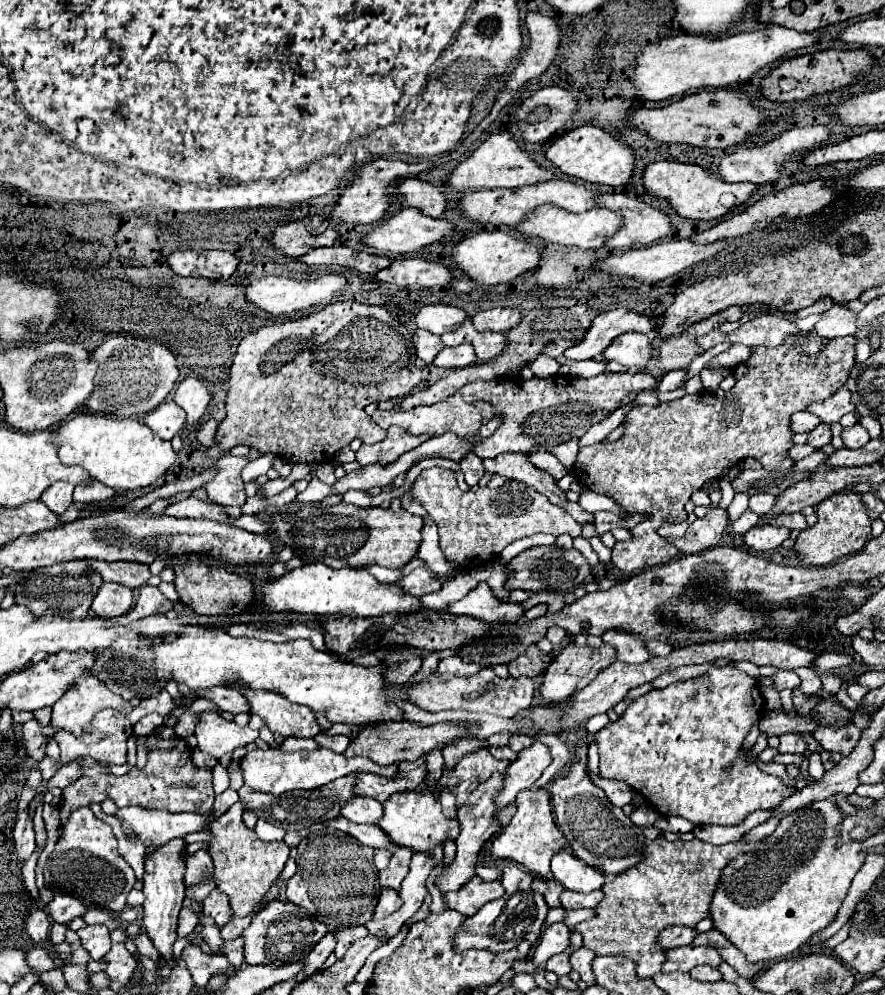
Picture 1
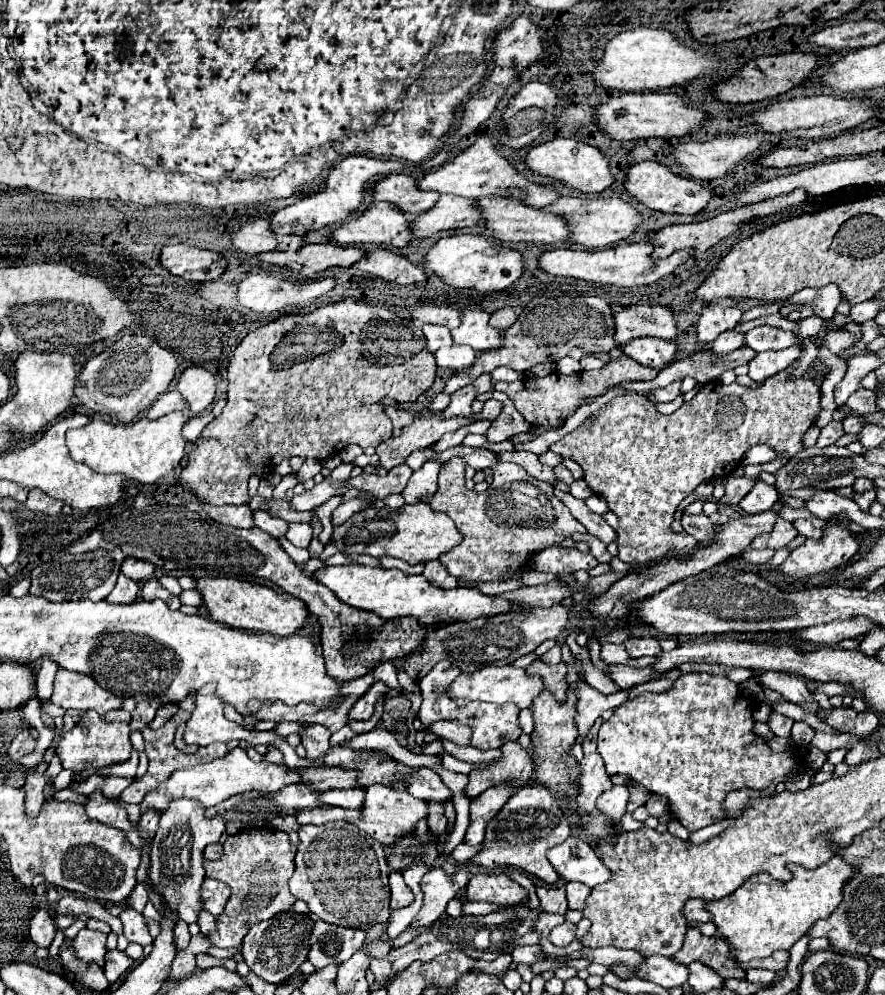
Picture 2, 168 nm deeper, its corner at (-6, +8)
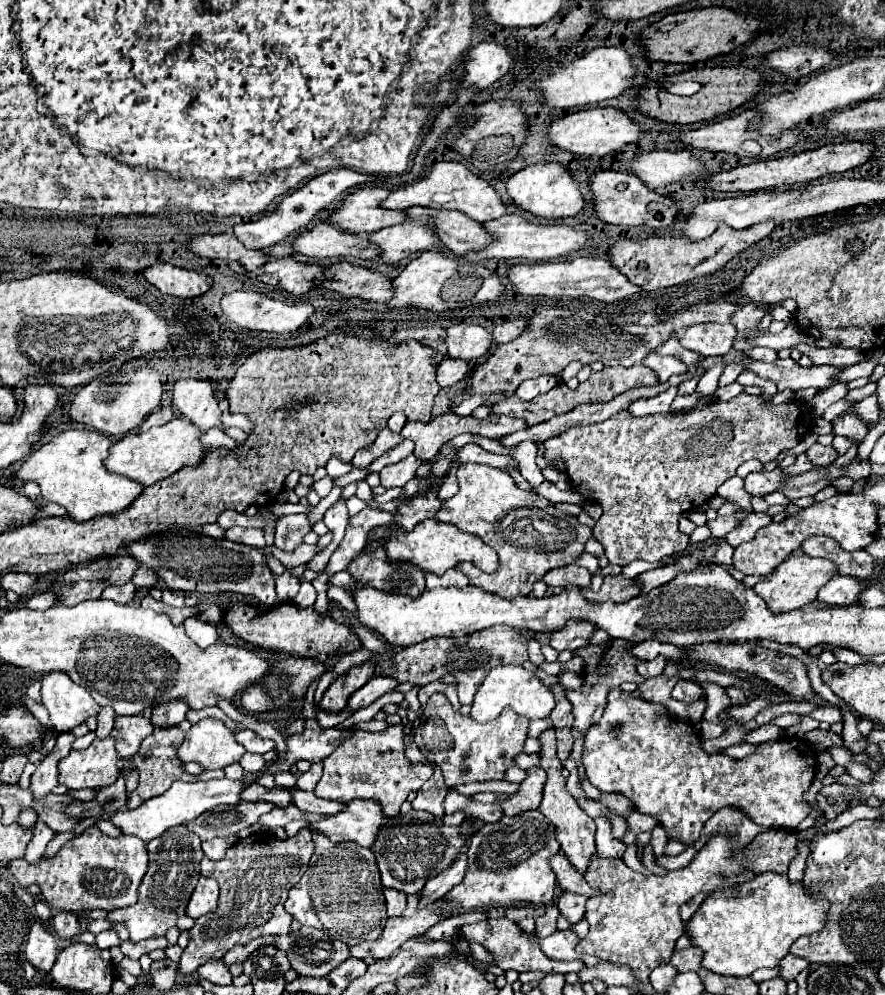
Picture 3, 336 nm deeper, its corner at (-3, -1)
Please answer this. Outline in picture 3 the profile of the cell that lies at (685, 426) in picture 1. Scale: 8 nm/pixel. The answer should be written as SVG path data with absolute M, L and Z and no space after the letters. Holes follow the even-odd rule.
M742 392L728 402L708 402L704 410L688 410L678 414L668 412L632 418L628 410L622 410L604 422L570 428L562 436L546 440L544 458L566 460L572 488L584 496L584 500L598 502L604 508L602 518L592 528L594 538L604 546L604 554L610 564L626 566L632 560L656 562L670 560L672 554L682 554L688 546L688 536L676 530L680 514L700 508L716 496L716 490L724 484L724 480L734 476L742 462L756 458L766 464L776 460L784 450L794 448L810 426L810 410L802 402L792 400L780 406L762 406L760 396Z

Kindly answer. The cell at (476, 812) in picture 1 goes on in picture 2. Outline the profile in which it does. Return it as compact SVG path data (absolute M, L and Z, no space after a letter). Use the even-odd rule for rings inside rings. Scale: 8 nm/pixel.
M457 863L453 875L447 875L441 867L435 867L429 873L425 873L425 877L421 879L421 889L425 893L425 899L421 911L411 923L413 927L431 925L445 913L447 903L469 883L471 877L469 867L471 867L469 863Z

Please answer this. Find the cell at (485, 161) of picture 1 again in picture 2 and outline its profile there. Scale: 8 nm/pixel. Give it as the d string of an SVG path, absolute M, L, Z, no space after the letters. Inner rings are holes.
M479 135L477 141L469 149L459 153L453 161L441 165L439 169L429 171L423 179L419 179L419 185L421 185L421 189L453 193L453 195L461 195L461 197L491 197L491 195L497 195L497 191L501 191L505 187L521 187L527 191L523 201L527 201L533 207L547 207L561 197L549 185L539 185L539 183L533 183L527 177L523 177L513 167L513 163L507 161L507 157L503 157L499 153L499 147L495 145L493 135Z

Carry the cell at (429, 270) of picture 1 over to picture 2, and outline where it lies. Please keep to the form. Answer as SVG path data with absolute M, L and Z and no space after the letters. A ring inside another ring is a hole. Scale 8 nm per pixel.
M371 249L365 259L355 263L355 267L365 273L371 273L375 277L383 277L387 281L399 283L399 285L419 283L419 281L427 279L427 273L423 273L419 269L419 265L415 265L407 257L387 251L387 249Z

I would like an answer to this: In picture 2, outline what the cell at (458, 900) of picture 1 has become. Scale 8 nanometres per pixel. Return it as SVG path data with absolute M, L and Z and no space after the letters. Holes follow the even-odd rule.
M477 873L465 887L467 901L487 901L495 905L515 905L527 899L527 891L503 873Z

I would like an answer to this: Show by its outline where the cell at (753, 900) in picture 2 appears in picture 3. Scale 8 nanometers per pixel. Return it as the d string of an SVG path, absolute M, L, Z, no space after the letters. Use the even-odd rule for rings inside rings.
M766 872L750 882L712 892L686 922L686 936L692 940L692 946L698 946L704 952L700 962L702 968L722 976L750 976L758 968L776 968L796 938L822 930L826 908L826 900L810 896L802 884L790 884L788 876Z

